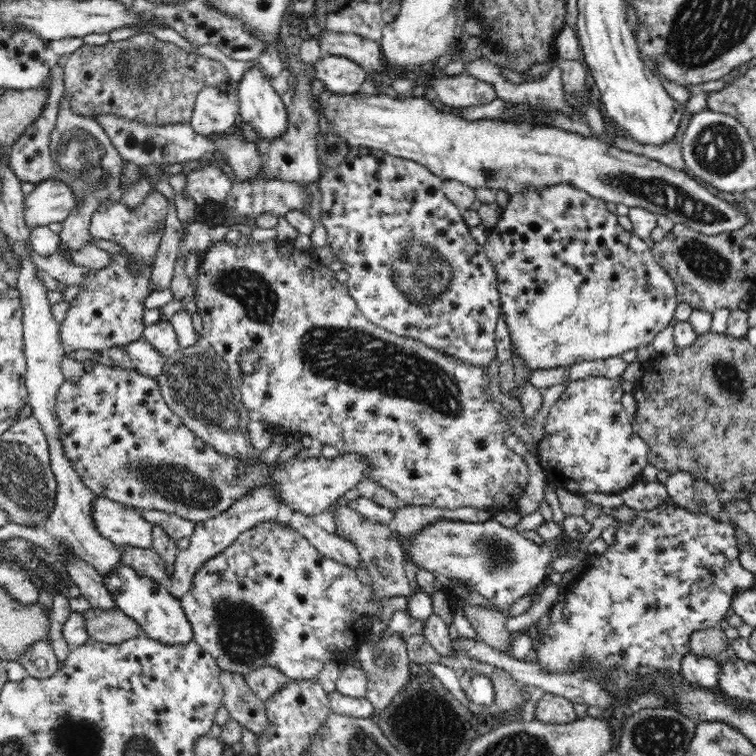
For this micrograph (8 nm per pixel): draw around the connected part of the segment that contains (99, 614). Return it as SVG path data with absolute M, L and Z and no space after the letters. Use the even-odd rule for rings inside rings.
M91 607L81 613L87 634L103 644L121 644L142 635L141 626L120 609L104 610Z

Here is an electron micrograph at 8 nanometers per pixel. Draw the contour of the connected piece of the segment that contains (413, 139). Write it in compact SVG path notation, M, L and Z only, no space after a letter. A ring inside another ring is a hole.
M325 91L321 95L321 108L323 108L323 113L325 117L329 120L330 128L332 130L337 130L339 134L347 141L352 147L368 147L371 149L378 149L380 151L386 152L389 156L398 156L405 158L407 160L412 160L418 162L421 166L424 166L427 170L430 170L432 174L438 176L438 178L443 181L446 180L456 180L464 185L470 186L472 189L487 188L493 192L504 191L509 197L514 197L518 195L521 191L525 189L544 189L545 187L554 187L561 183L568 183L580 191L588 193L588 195L604 201L604 203L614 203L616 205L623 204L628 206L630 209L632 207L640 207L654 212L654 215L663 215L670 218L675 224L682 224L688 229L694 230L695 232L700 232L704 235L716 235L722 232L734 232L734 230L740 230L742 226L746 226L748 222L748 215L743 208L737 206L737 204L732 204L726 199L722 200L714 194L710 194L708 190L701 186L701 184L696 182L692 176L686 174L683 170L678 170L676 168L668 167L656 160L651 160L647 156L640 156L638 154L632 154L630 152L625 152L620 150L616 145L610 145L600 141L597 137L586 137L582 134L574 134L573 132L568 132L565 130L560 130L556 127L550 127L548 125L534 125L534 123L528 123L528 121L504 121L500 119L487 119L483 118L480 120L468 120L454 113L448 111L440 110L428 99L425 95L415 95L406 98L393 98L389 95L368 95L361 94L360 92L354 94L334 94L329 91Z

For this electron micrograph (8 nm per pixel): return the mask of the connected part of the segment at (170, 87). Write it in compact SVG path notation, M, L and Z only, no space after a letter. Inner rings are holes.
M152 34L148 44L148 48L140 48L139 54L132 48L136 46L136 40L130 37L101 46L86 43L67 55L63 61L64 95L70 96L72 112L90 118L98 113L108 113L143 123L190 125L200 90L229 82L228 71L220 61L186 52ZM166 56L177 61L175 68L172 64L164 64Z

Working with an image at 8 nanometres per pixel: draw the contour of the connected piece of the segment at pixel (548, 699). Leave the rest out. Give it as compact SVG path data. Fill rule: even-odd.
M546 693L536 702L536 720L545 723L570 724L578 719L574 703L551 693Z

